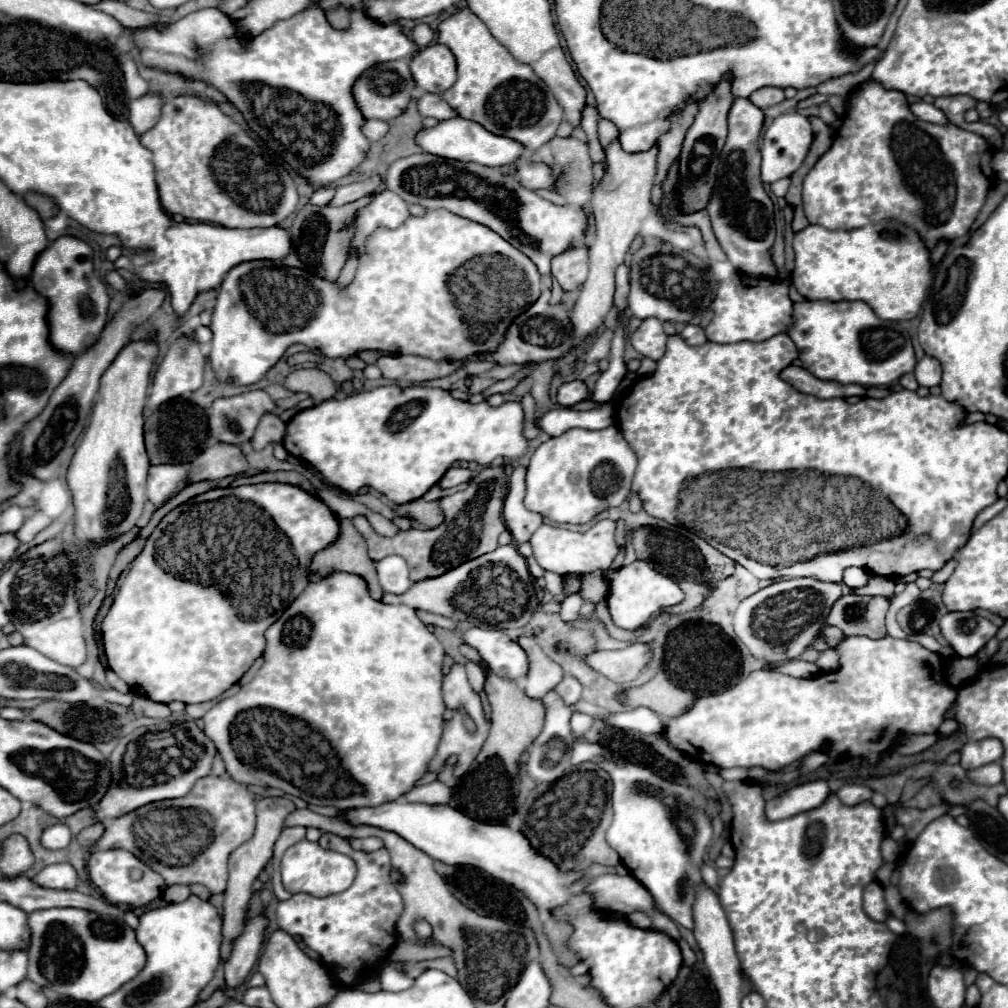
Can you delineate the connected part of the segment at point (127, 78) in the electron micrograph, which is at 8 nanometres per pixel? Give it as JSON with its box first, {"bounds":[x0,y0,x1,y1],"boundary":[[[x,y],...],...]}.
{"bounds":[122,56,148,98],"boundary":[[[126,56],[122,72],[124,72],[124,88],[126,88],[128,98],[140,98],[148,92],[148,84],[146,84],[144,78],[138,76],[136,62],[132,60],[132,56]]]}

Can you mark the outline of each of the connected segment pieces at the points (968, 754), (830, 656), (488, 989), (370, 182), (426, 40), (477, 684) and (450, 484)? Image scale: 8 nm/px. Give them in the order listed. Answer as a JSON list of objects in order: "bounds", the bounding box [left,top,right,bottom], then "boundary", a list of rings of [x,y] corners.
[{"bounds":[960,738,1004,770],"boundary":[[[984,738],[984,740],[964,744],[960,754],[962,754],[960,766],[964,770],[972,770],[990,762],[998,762],[1004,756],[1004,748],[998,738]]]},{"bounds":[816,650,838,672],"boundary":[[[824,650],[818,660],[816,660],[816,666],[824,672],[832,672],[834,668],[838,668],[838,654],[834,650]]]},{"bounds":[286,808,538,1002],"boundary":[[[308,808],[290,812],[286,818],[286,826],[306,826],[306,828],[314,826],[324,832],[338,834],[342,838],[366,838],[366,836],[382,838],[386,850],[392,856],[390,878],[404,902],[404,910],[396,922],[398,936],[402,940],[414,942],[414,932],[410,932],[410,920],[414,920],[414,916],[422,916],[424,920],[430,920],[430,924],[434,924],[434,942],[440,942],[454,950],[452,958],[458,966],[458,980],[474,1000],[484,1000],[484,1002],[498,1000],[506,990],[510,990],[518,982],[520,970],[538,956],[538,944],[534,940],[532,930],[528,928],[518,930],[518,924],[504,922],[498,918],[474,916],[470,908],[466,908],[464,904],[454,900],[454,896],[450,896],[444,878],[434,870],[434,860],[426,856],[422,850],[414,848],[396,832],[388,832],[368,824],[354,826],[348,820],[328,818]]]},{"bounds":[330,174,384,206],"boundary":[[[376,174],[376,176],[370,176],[370,178],[366,178],[366,180],[360,180],[360,182],[348,184],[348,186],[340,186],[340,188],[336,190],[336,196],[334,196],[334,200],[330,202],[330,206],[342,206],[342,204],[346,204],[346,202],[354,202],[354,200],[358,200],[358,198],[374,192],[376,188],[380,188],[382,182],[384,182],[382,176]]]},{"bounds":[412,24,436,48],"boundary":[[[418,24],[418,26],[412,30],[412,40],[414,40],[416,44],[420,44],[422,48],[428,46],[428,44],[434,40],[434,36],[436,36],[436,32],[434,32],[428,24]]]},{"bounds":[466,662,484,692],"boundary":[[[466,662],[466,672],[468,672],[468,680],[472,684],[472,688],[476,692],[480,692],[484,688],[484,668],[480,664],[474,664],[474,662]]]},{"bounds":[438,468,472,488],"boundary":[[[450,468],[450,472],[446,472],[446,476],[438,484],[442,484],[442,488],[454,488],[462,482],[468,482],[470,478],[472,478],[472,472],[468,468]]]}]

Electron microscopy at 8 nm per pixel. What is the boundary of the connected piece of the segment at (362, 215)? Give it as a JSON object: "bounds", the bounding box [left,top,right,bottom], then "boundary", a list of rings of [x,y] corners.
{"bounds":[350,190,410,250],"boundary":[[[390,190],[376,194],[376,198],[366,208],[362,208],[362,212],[358,212],[358,218],[354,224],[356,234],[350,242],[350,248],[362,250],[364,240],[366,240],[366,236],[370,236],[370,232],[374,232],[380,226],[398,228],[398,224],[402,224],[402,220],[406,220],[406,216],[410,216],[408,204],[398,194],[394,194]]]}

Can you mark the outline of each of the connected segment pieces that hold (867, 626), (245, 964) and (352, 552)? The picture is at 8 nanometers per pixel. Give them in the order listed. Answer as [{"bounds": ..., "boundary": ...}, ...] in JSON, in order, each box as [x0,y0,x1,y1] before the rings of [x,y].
[{"bounds":[826,594,890,638],"boundary":[[[844,594],[834,602],[826,624],[840,628],[844,636],[882,638],[886,634],[884,616],[888,608],[890,598],[886,596]]]},{"bounds":[224,914,268,988],"boundary":[[[264,914],[246,918],[246,924],[244,924],[240,936],[232,944],[232,954],[224,962],[226,984],[230,988],[244,986],[246,976],[250,976],[250,970],[258,962],[266,928],[268,928],[268,918]]]},{"bounds":[310,518,384,600],"boundary":[[[346,518],[340,520],[338,538],[314,556],[310,570],[312,574],[320,574],[320,576],[328,576],[330,572],[336,572],[336,570],[352,572],[362,576],[368,582],[372,598],[380,600],[384,594],[376,578],[376,564],[366,554],[364,538],[352,526],[352,520],[346,520]]]}]

